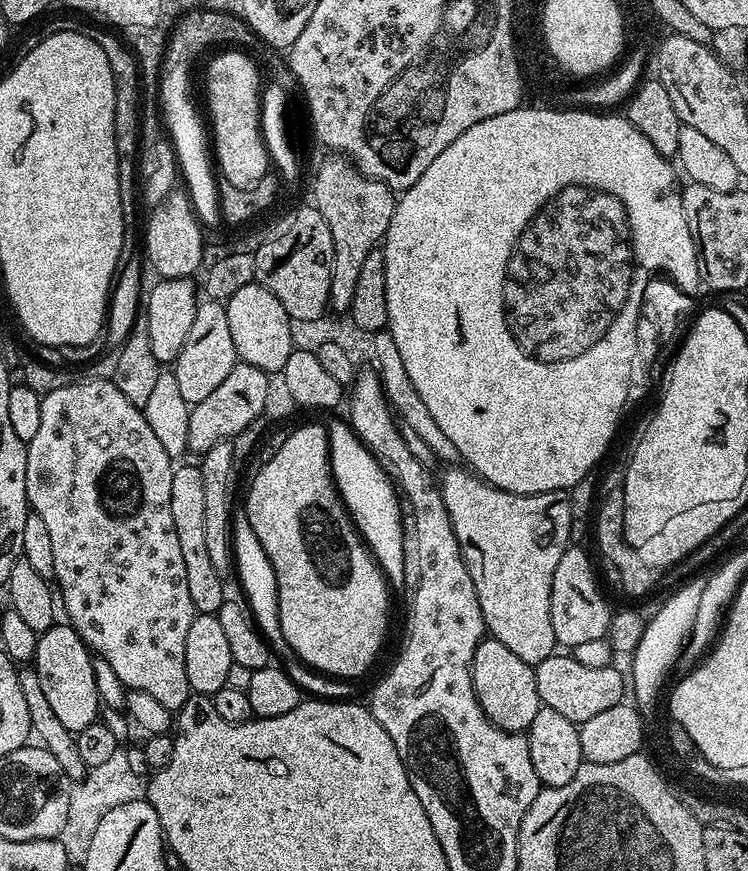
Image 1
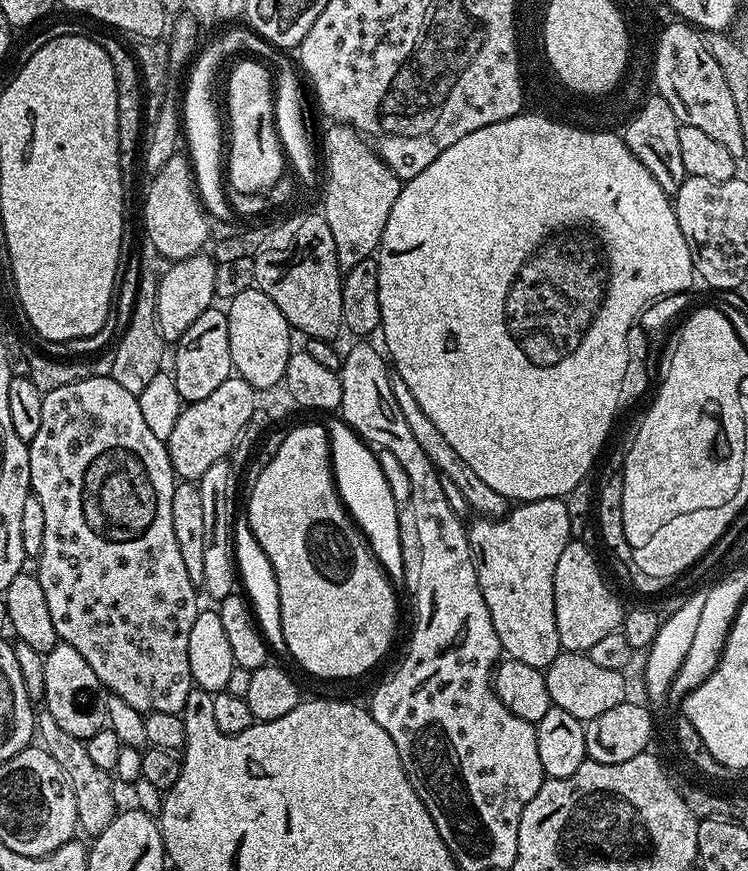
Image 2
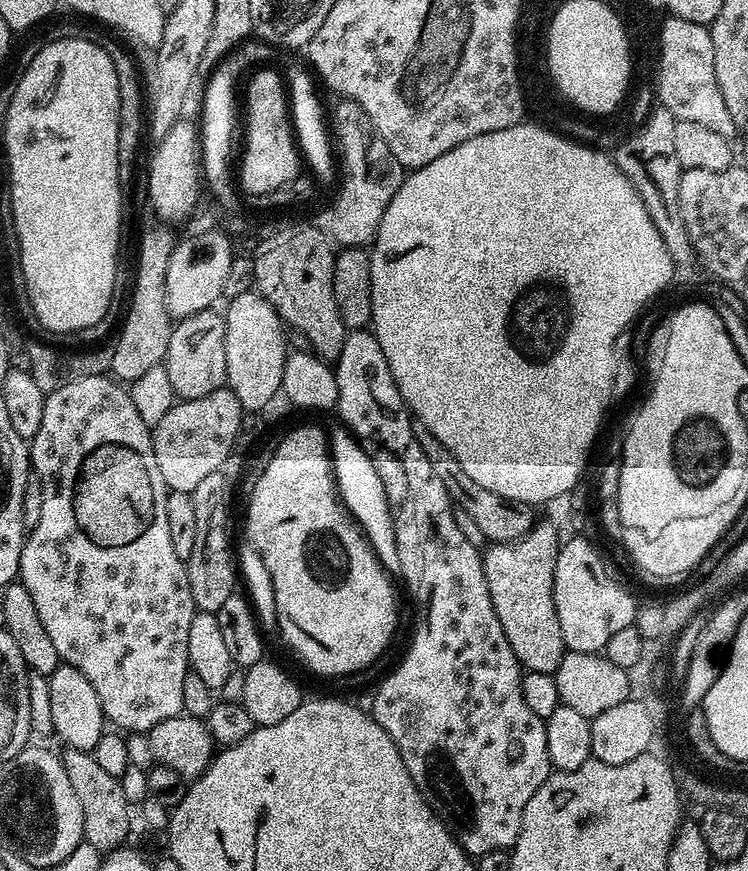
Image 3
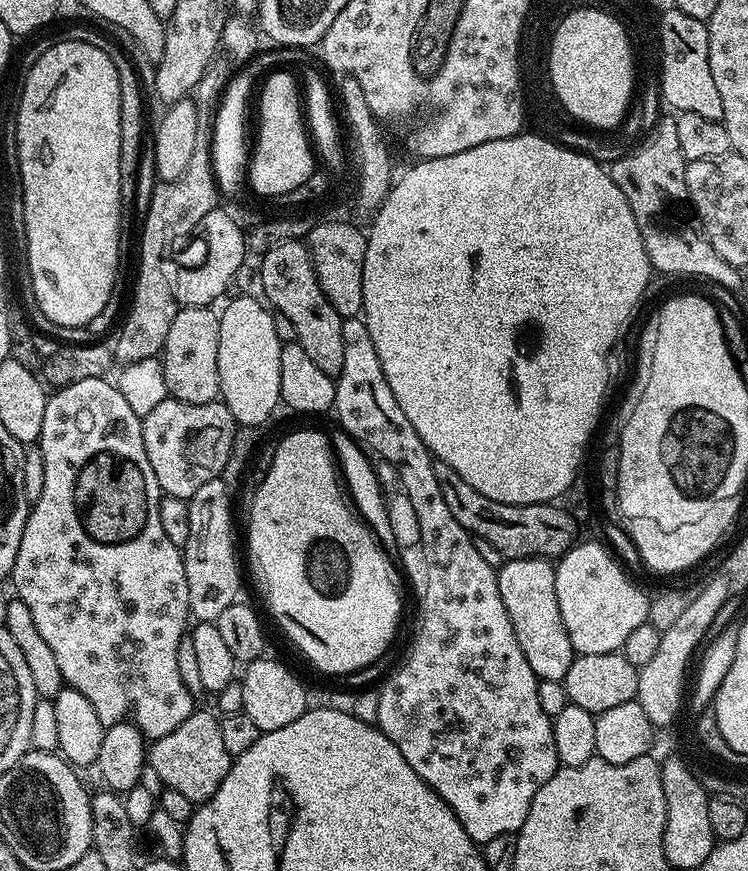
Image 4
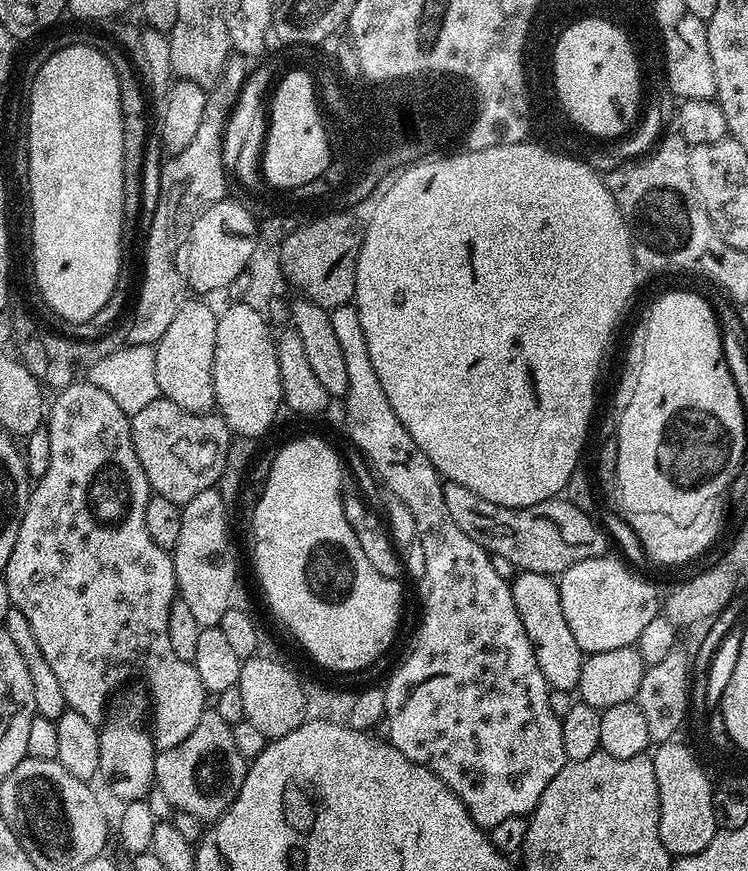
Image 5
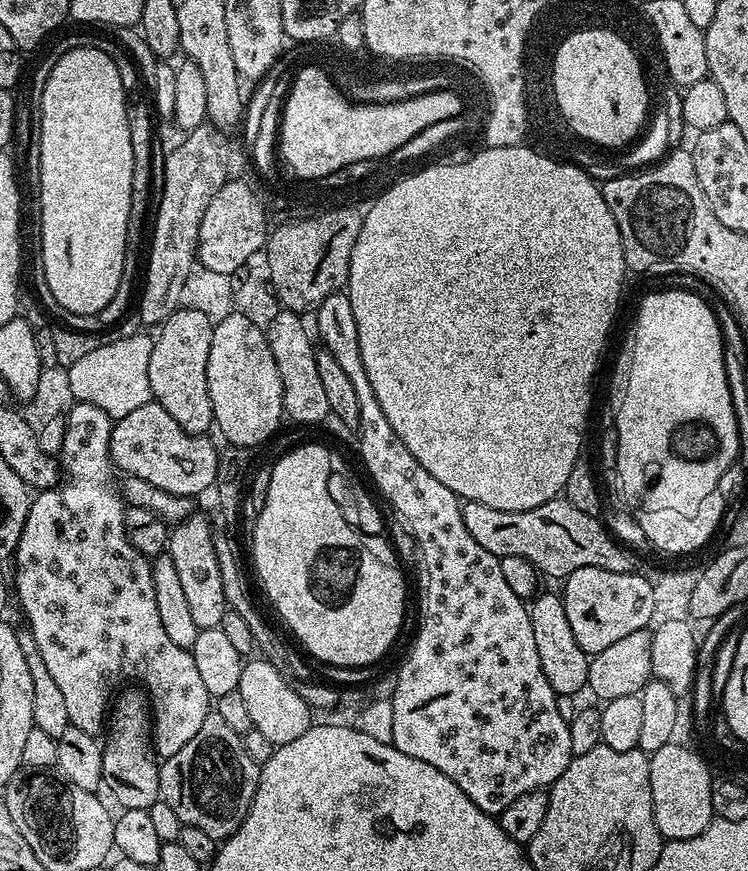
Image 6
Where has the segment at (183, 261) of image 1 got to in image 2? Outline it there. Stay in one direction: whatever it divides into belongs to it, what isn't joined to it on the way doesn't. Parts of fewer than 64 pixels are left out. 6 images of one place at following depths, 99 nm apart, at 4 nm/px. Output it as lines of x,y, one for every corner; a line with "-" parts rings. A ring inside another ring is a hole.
177,154
158,170
148,184
148,193
144,196
144,232
152,243
152,248
160,256
165,256
165,261
175,262
185,260
197,255
200,248
208,240
209,217
206,215
204,205
200,203
200,193
196,191
196,177
192,175
192,161
187,155

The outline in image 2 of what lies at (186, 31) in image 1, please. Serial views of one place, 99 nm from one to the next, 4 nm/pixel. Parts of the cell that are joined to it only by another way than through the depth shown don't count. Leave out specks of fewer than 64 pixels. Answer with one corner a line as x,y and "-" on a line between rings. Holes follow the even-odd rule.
240,26
225,27
225,32
218,33
209,44
207,41
199,49
194,63
187,69
188,85
184,88
184,104
182,100
182,132
186,137
186,148
188,144
186,152
192,161
192,175
196,177
196,191
200,193
200,203
213,221
233,219
234,216
226,191
226,144
222,139
222,116
221,113
220,116
216,113
216,104
212,101
216,75
220,71
223,73
226,65
235,61
241,54
262,58
268,52
268,41
263,40
257,32
247,26
236,27

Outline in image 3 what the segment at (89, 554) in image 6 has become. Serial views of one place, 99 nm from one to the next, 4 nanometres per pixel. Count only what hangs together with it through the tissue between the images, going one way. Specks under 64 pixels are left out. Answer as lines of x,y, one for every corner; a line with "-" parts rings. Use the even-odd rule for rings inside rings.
107,375
91,376
70,382
58,390
47,393
42,410
42,426
38,434
30,442
30,468
40,480
42,486
42,514
38,517
38,526
27,533
24,549
20,555
19,583
30,590
30,598
38,610
38,618
42,618
42,626
46,626
46,634
54,641
61,661
74,670
82,670
86,674
90,686
98,693
102,702
104,719
109,725
117,724
128,734
147,734
158,722
166,722
166,718
174,718
184,712
182,702
182,682
186,682
188,667
188,651
186,641
190,639
190,622
197,612
196,603
190,594
190,578
185,560
178,558
170,539
170,530
166,519
166,498
168,487
162,482
162,474
158,471
158,461
154,458
152,445
152,428
142,422
142,414
134,410
134,402
127,391
120,388
115,379

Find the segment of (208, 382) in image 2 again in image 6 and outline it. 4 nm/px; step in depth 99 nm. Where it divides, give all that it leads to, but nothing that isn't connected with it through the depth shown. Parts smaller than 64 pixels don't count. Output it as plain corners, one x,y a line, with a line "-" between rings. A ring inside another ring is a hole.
179,307
159,325
150,354
150,390
152,400
178,422
183,432
203,436
213,427
212,403
206,370
214,323
199,310

